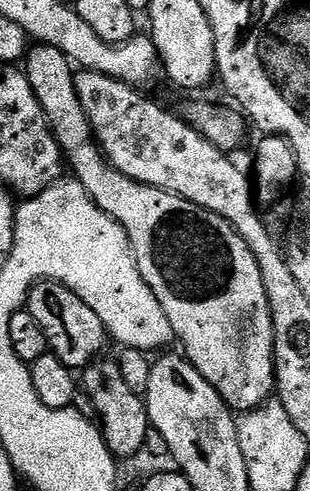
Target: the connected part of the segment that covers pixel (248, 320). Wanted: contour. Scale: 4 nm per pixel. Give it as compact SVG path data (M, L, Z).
M45 45L31 46L24 59L24 70L44 109L58 148L62 150L69 170L70 167L74 170L73 178L84 185L94 204L124 229L134 250L136 265L148 289L156 293L156 301L160 301L174 330L174 339L182 342L181 350L186 360L196 368L200 377L204 377L204 381L208 381L208 385L216 389L216 393L220 393L231 411L245 413L262 406L276 391L274 326L268 293L264 291L264 281L260 277L260 265L256 265L256 257L252 257L252 249L248 249L244 237L240 237L224 217L170 191L138 183L110 164L95 139L93 126L81 104L75 87L75 68L63 51Z

